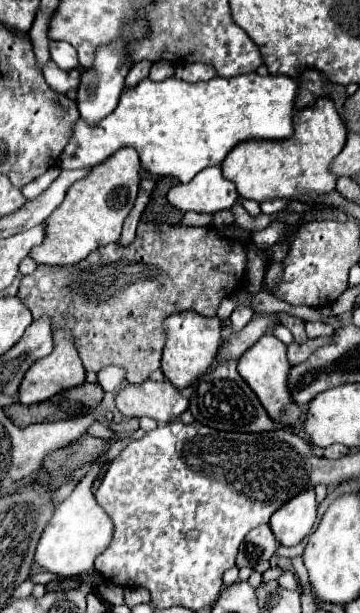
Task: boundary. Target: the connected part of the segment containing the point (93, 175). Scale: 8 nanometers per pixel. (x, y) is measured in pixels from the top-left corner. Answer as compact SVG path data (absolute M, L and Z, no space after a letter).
M133 147L121 149L101 165L95 165L95 169L91 167L91 173L85 179L73 183L65 195L65 201L51 213L47 219L45 241L39 247L33 247L29 257L41 265L65 267L87 259L87 255L101 245L115 243L121 235L123 221L135 205L141 181L139 173L141 159Z

